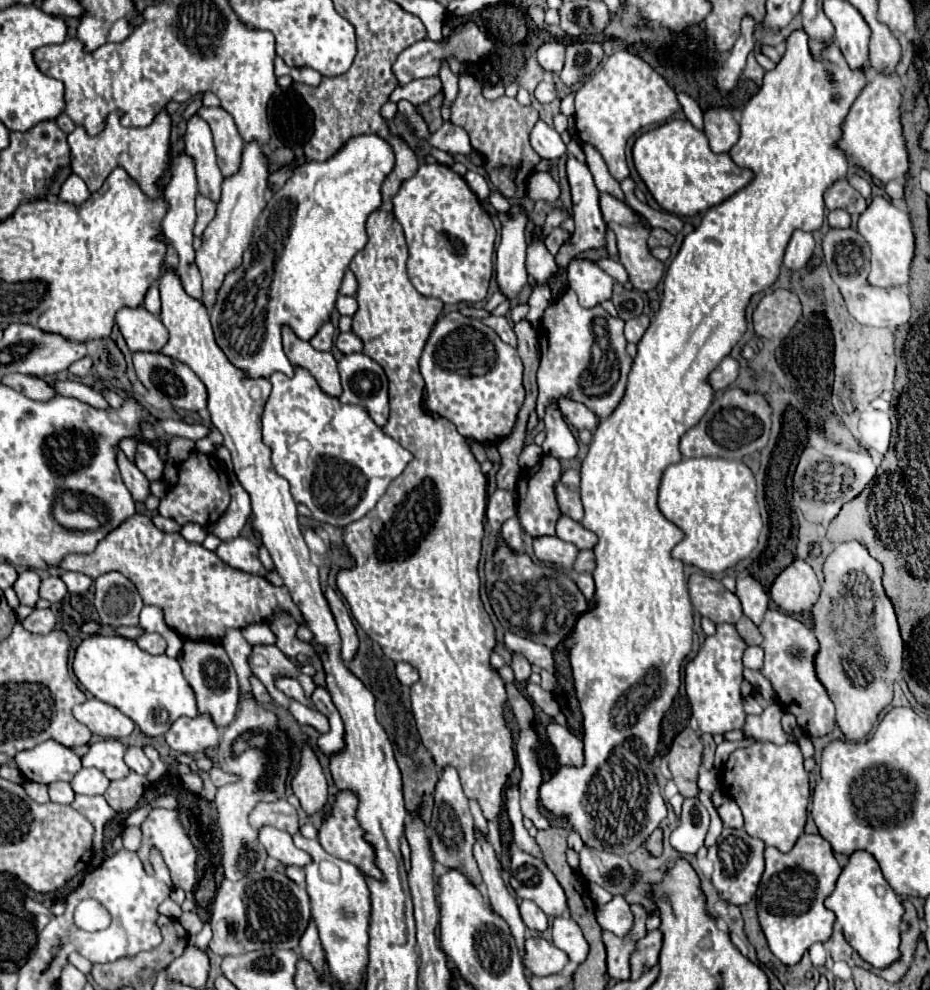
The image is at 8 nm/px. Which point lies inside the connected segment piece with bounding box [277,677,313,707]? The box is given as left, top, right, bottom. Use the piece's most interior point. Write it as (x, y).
(290, 687)

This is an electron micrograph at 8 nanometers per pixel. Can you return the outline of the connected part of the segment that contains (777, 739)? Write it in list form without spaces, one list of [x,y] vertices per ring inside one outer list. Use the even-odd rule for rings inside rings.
[[[777,703],[767,705],[761,715],[747,715],[747,721],[743,725],[743,735],[753,737],[755,741],[761,741],[761,743],[765,741],[775,745],[787,743],[789,737],[781,729],[781,715],[783,715],[783,709]]]

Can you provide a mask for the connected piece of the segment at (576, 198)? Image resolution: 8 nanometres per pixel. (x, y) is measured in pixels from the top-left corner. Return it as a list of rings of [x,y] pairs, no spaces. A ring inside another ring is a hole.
[[[569,155],[569,159],[567,159],[567,177],[569,177],[571,195],[573,195],[575,233],[571,235],[571,241],[565,243],[565,245],[559,249],[557,257],[555,257],[555,261],[557,261],[559,267],[567,267],[567,263],[569,263],[575,255],[579,255],[579,253],[583,253],[583,251],[587,251],[587,249],[605,247],[605,229],[607,229],[607,227],[605,227],[605,221],[603,221],[603,217],[601,217],[601,209],[599,209],[599,191],[597,191],[597,187],[595,187],[595,181],[593,181],[593,175],[591,175],[589,167],[587,167],[583,161],[579,161],[577,157]]]

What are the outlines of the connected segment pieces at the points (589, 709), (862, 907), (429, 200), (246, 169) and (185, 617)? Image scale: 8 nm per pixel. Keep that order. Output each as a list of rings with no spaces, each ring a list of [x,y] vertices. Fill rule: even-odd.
[[[795,31],[789,39],[787,39],[787,51],[781,59],[781,63],[777,63],[777,67],[773,71],[769,71],[763,79],[763,87],[757,95],[751,97],[751,101],[743,107],[741,113],[741,135],[739,141],[735,143],[735,147],[729,151],[729,157],[733,159],[735,165],[751,169],[755,173],[753,181],[743,187],[741,191],[737,191],[733,197],[729,197],[727,201],[723,201],[717,207],[711,207],[705,215],[701,225],[691,231],[685,239],[683,245],[679,249],[679,253],[675,255],[675,259],[671,261],[667,275],[665,275],[665,289],[663,289],[663,297],[659,301],[659,311],[653,315],[649,329],[645,331],[641,343],[639,343],[639,353],[633,359],[629,377],[627,377],[627,391],[619,403],[619,407],[599,423],[597,431],[593,433],[593,439],[589,443],[589,453],[583,459],[581,465],[581,501],[585,507],[585,517],[581,521],[581,525],[589,531],[593,531],[599,537],[599,543],[595,547],[595,557],[597,557],[597,569],[593,571],[593,579],[595,579],[595,603],[593,607],[583,613],[573,629],[573,635],[565,641],[567,653],[569,653],[569,661],[571,661],[571,669],[573,669],[573,681],[575,681],[575,691],[577,691],[577,699],[583,711],[583,743],[585,743],[585,765],[581,769],[577,767],[561,767],[547,783],[541,785],[541,803],[545,805],[545,809],[549,809],[553,815],[557,817],[565,817],[567,823],[581,835],[581,839],[585,841],[585,845],[601,849],[601,851],[611,851],[617,855],[625,855],[625,853],[633,853],[637,847],[641,847],[647,837],[653,833],[653,829],[659,827],[659,823],[667,817],[667,807],[665,801],[659,793],[659,785],[657,779],[651,771],[651,759],[657,753],[657,743],[659,743],[659,725],[661,719],[665,715],[665,711],[671,707],[679,687],[681,687],[681,665],[687,659],[687,655],[691,653],[691,641],[693,641],[693,607],[691,607],[691,599],[689,599],[689,591],[687,591],[687,581],[685,581],[685,573],[683,573],[683,563],[679,559],[671,557],[673,547],[685,537],[683,531],[671,523],[669,519],[665,519],[665,515],[659,511],[657,507],[657,491],[659,491],[659,483],[661,483],[661,475],[663,471],[671,465],[681,461],[681,453],[679,453],[679,441],[681,437],[695,427],[701,417],[705,415],[705,411],[709,409],[711,401],[713,401],[713,389],[709,385],[709,373],[731,353],[731,349],[741,341],[741,337],[747,331],[747,321],[745,321],[745,309],[751,301],[751,297],[755,293],[761,293],[765,289],[769,289],[777,277],[779,277],[779,269],[783,263],[783,253],[785,247],[793,235],[795,229],[801,231],[809,231],[813,233],[815,229],[819,229],[823,225],[825,219],[825,201],[823,201],[823,193],[825,189],[829,189],[829,185],[833,185],[839,179],[845,179],[847,169],[849,169],[849,161],[843,149],[839,149],[839,141],[841,141],[841,125],[847,117],[849,107],[853,105],[855,97],[861,93],[861,89],[867,85],[867,77],[861,69],[853,71],[849,69],[849,65],[845,63],[845,59],[841,57],[841,51],[837,45],[831,45],[825,55],[823,61],[815,61],[809,53],[809,45],[807,45],[809,37],[805,35],[805,31]]]
[[[857,851],[849,857],[847,867],[837,879],[835,891],[827,897],[825,907],[837,915],[837,923],[847,939],[847,943],[859,953],[863,961],[875,969],[887,969],[899,961],[901,951],[901,917],[905,913],[899,897],[887,885],[877,861],[865,853]]]
[[[439,163],[421,165],[393,197],[393,215],[405,233],[409,279],[421,295],[437,297],[447,305],[485,299],[497,231],[491,215],[481,207],[461,175]]]
[[[247,143],[245,151],[243,151],[243,163],[241,163],[239,173],[233,177],[227,177],[223,181],[223,193],[221,193],[221,201],[217,205],[217,215],[207,225],[207,229],[201,237],[203,245],[197,251],[197,267],[203,277],[203,299],[201,301],[207,309],[211,309],[211,305],[217,297],[217,289],[221,287],[221,281],[225,279],[225,275],[241,265],[241,255],[249,247],[249,241],[251,241],[251,235],[255,229],[255,221],[267,205],[267,201],[265,201],[267,177],[269,177],[269,171],[267,171],[261,147],[257,143]]]
[[[133,515],[127,519],[111,531],[93,553],[71,553],[69,557],[63,557],[57,569],[79,571],[91,579],[109,571],[119,571],[135,583],[145,605],[159,605],[163,609],[165,623],[181,639],[221,641],[227,629],[265,623],[279,611],[287,611],[297,623],[305,625],[305,619],[285,585],[275,587],[265,577],[225,565],[213,551],[199,543],[185,541],[181,533],[165,533],[157,529],[147,515]]]

